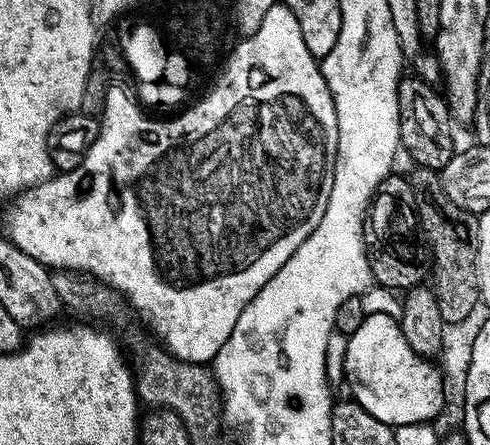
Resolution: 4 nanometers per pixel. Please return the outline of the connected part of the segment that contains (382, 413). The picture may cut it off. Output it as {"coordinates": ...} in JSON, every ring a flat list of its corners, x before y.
{"coordinates":[[371,314,363,319,359,331,348,334,345,342,344,384,349,384,348,396,387,426,424,425,432,422,441,409,446,408,443,397,441,370,436,364,419,356,411,347,407,347,407,339,403,339,398,320,386,314]]}

